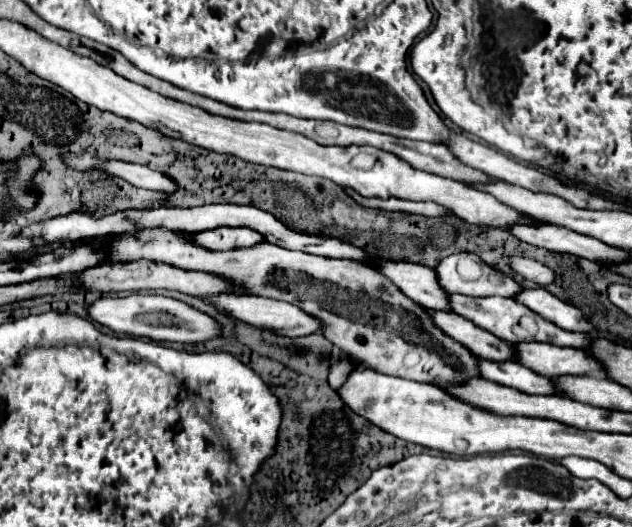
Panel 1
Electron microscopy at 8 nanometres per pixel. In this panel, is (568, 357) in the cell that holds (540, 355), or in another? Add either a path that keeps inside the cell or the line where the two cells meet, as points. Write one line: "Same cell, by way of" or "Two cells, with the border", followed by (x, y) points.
Same cell, by way of (554, 355)

